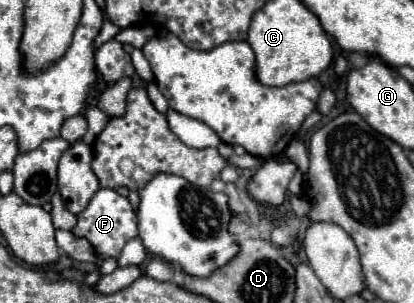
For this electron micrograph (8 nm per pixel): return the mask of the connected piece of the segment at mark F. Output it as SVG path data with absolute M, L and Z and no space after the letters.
M99 189L89 201L89 205L81 211L81 215L77 215L77 225L73 229L73 235L79 239L87 239L93 245L95 255L99 259L109 259L109 257L117 259L121 247L129 239L137 237L137 215L129 205L127 197L121 197L113 189Z

